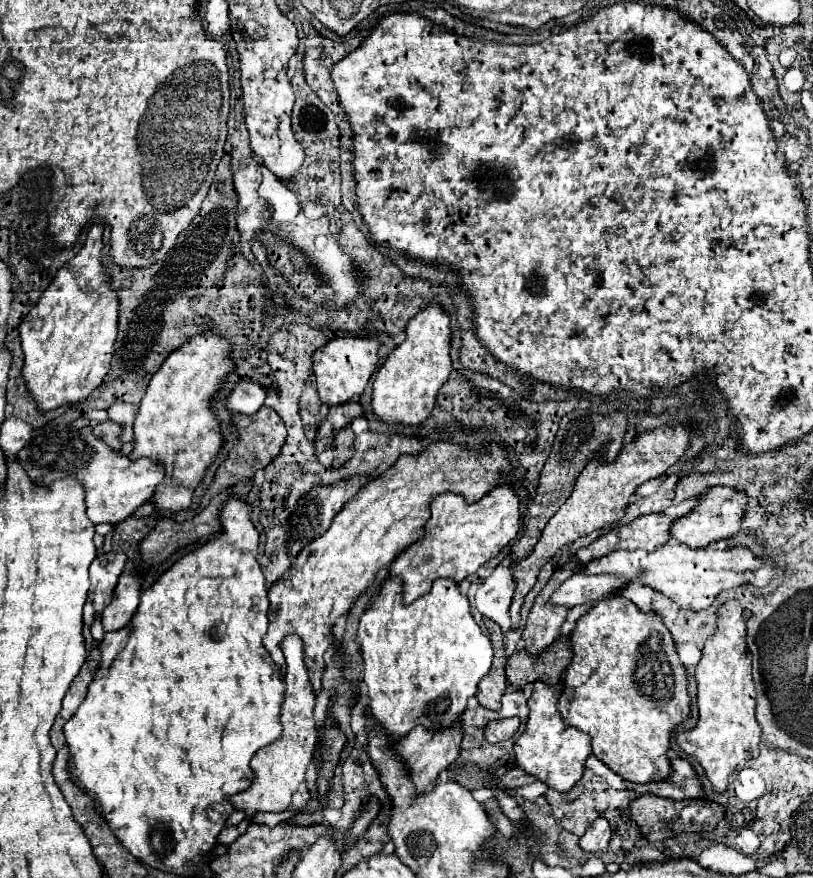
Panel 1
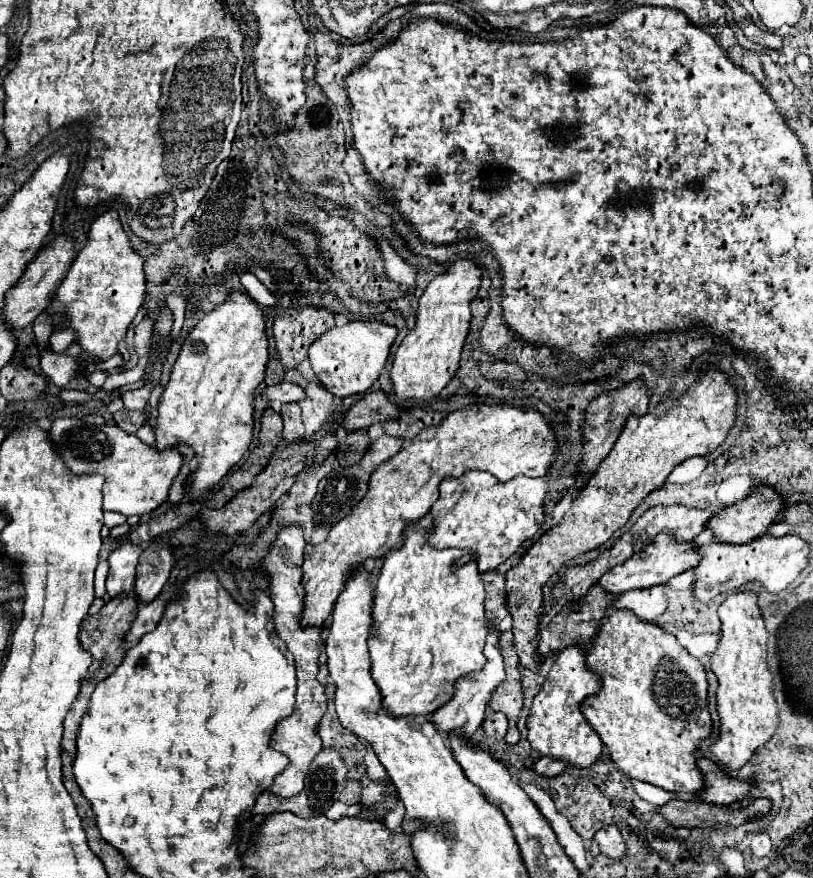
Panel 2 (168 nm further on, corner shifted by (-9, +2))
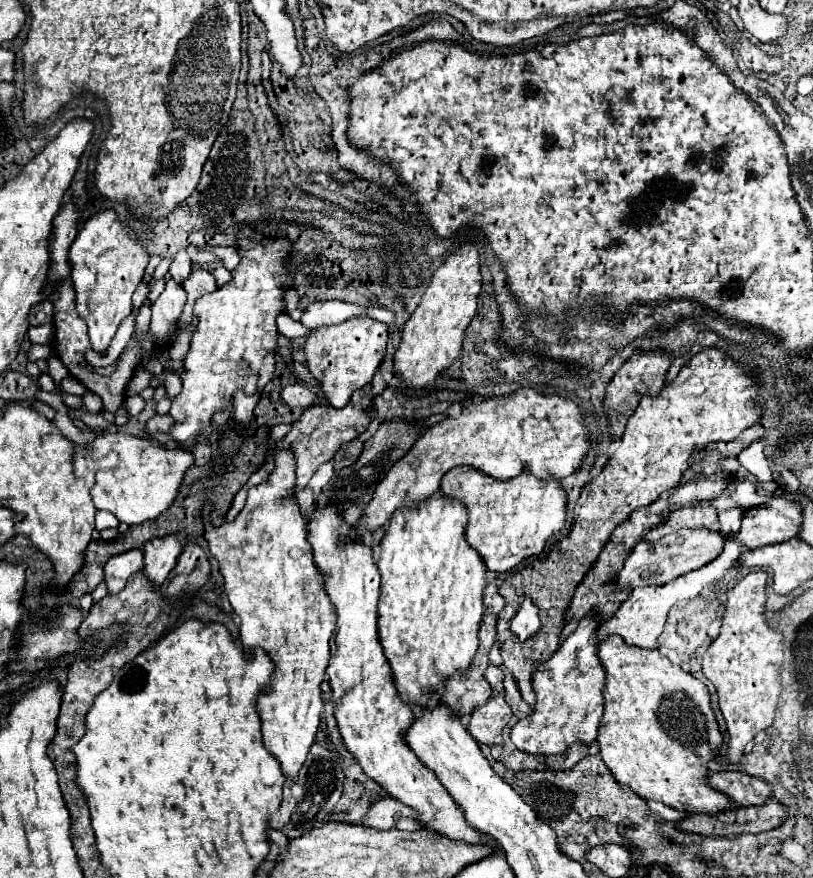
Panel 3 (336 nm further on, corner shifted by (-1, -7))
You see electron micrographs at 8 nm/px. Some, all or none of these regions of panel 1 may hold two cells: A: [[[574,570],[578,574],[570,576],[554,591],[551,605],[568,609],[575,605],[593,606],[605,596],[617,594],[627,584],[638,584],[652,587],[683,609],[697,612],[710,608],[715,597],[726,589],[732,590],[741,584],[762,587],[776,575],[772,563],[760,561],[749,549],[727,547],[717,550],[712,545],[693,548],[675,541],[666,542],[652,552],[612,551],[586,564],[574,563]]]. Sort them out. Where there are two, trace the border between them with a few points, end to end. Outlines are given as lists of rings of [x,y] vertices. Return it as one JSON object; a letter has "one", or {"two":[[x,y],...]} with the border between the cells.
{"A":{"two":[[576,574],[613,574],[621,576],[627,583]]}}

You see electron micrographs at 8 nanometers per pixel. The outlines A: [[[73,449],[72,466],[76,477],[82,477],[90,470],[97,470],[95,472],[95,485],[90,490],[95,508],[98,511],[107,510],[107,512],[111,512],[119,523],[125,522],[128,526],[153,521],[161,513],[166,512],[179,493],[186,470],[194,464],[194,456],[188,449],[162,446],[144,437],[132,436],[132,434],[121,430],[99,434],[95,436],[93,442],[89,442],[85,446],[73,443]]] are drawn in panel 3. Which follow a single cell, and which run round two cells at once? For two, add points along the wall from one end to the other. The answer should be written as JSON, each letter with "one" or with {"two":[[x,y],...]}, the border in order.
{"A":"one"}

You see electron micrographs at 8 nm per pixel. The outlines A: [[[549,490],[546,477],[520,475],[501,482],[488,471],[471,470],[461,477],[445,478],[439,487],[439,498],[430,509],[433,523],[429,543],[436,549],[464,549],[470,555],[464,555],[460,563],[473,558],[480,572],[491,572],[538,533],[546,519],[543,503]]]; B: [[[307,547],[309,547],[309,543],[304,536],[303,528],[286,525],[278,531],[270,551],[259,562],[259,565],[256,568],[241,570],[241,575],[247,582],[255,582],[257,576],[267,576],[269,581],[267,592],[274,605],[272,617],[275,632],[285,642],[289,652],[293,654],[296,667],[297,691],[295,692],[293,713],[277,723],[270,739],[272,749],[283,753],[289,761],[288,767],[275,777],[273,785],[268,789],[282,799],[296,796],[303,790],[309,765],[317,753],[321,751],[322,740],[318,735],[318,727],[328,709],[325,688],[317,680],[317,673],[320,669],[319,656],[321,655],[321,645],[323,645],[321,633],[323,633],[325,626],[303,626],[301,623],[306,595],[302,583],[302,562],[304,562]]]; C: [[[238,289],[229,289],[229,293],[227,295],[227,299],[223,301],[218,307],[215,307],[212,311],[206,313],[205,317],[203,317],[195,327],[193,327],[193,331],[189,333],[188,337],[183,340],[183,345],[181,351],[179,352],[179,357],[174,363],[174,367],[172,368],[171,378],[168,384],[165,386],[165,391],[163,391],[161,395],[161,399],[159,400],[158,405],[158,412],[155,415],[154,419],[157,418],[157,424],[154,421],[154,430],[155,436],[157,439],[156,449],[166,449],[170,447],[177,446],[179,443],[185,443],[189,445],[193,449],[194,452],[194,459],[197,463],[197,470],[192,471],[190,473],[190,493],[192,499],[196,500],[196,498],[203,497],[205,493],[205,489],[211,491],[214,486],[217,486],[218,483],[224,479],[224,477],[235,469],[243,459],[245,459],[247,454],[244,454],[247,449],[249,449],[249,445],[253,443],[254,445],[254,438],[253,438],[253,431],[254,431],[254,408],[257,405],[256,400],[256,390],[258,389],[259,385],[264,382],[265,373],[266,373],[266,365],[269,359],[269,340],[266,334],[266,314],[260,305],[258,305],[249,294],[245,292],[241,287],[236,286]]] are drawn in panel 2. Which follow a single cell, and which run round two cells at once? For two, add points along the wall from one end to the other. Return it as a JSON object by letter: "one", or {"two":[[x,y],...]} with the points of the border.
{"A":"one","B":"one","C":"one"}

